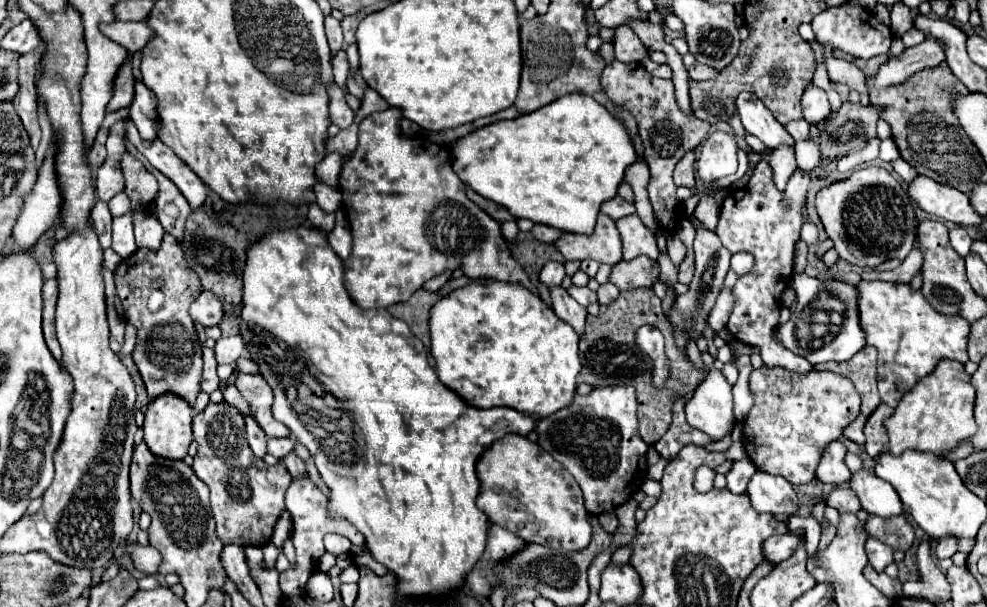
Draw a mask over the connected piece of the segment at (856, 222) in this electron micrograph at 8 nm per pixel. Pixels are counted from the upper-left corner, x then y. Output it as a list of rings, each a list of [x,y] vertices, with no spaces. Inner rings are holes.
[[[882,167],[854,171],[848,179],[828,185],[816,195],[816,213],[834,241],[840,259],[858,267],[878,267],[888,259],[906,259],[914,247],[914,207],[902,185]]]

